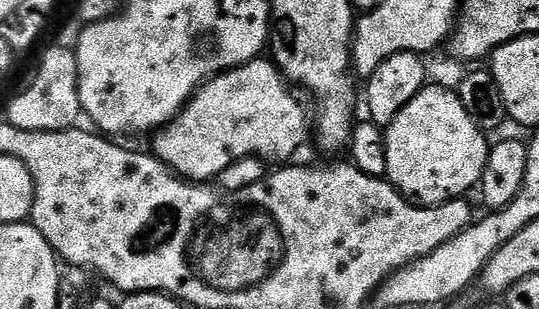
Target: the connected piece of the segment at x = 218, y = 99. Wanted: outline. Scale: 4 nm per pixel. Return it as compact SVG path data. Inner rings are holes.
M259 56L252 62L225 70L209 82L199 86L194 97L182 107L181 112L153 135L152 153L169 166L179 178L199 184L217 179L228 164L241 158L265 158L274 164L286 164L306 142L306 110L294 99L291 83L273 61Z

